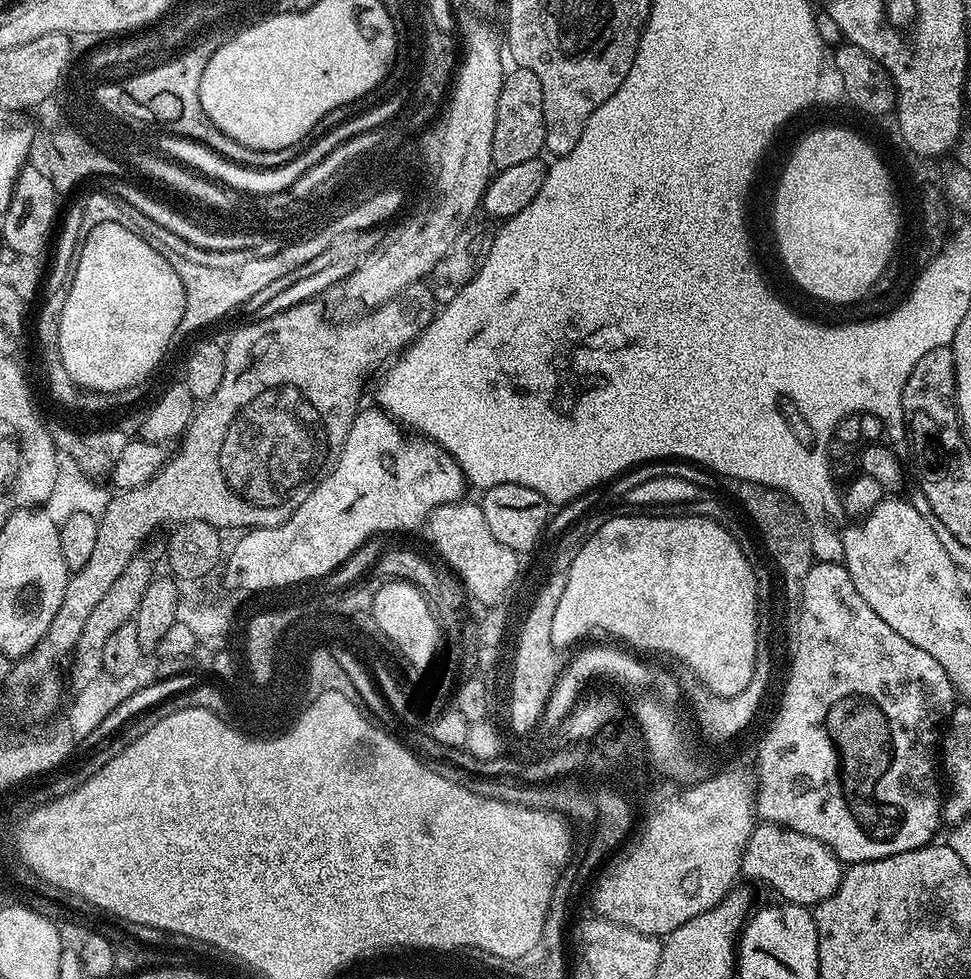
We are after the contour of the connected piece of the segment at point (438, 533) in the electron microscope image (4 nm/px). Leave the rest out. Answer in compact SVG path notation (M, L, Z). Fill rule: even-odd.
M449 502L433 510L426 521L428 536L436 547L436 552L460 575L468 592L480 604L496 604L505 599L505 589L509 588L516 571L515 560L489 535L483 507L476 504L455 504Z

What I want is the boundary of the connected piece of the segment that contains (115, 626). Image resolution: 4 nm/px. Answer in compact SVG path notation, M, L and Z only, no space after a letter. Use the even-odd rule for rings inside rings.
M144 554L135 556L128 563L126 570L122 570L122 574L118 574L114 586L110 586L110 591L104 595L102 602L98 602L98 606L94 606L94 611L91 612L90 618L86 618L86 626L82 629L82 638L77 642L76 651L71 657L71 660L73 659L73 689L77 690L88 685L89 681L93 681L94 678L97 678L99 674L104 672L102 649L106 647L107 640L114 635L114 630L118 630L120 627L135 621L138 602L142 602L142 594L146 594L146 590L151 586L154 579L152 564L147 560L146 556ZM135 572L141 572L140 580L132 581L131 576Z

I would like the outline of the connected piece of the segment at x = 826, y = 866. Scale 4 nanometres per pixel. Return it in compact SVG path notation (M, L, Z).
M767 822L757 825L747 840L741 875L776 890L785 903L815 907L832 896L843 876L841 861L825 846L808 835Z

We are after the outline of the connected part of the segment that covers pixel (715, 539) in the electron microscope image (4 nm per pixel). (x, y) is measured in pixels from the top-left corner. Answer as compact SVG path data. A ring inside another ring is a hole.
M685 514L679 516L616 516L605 519L599 530L592 533L584 545L577 552L572 565L568 570L568 593L561 601L558 618L552 628L552 641L557 649L564 650L571 646L575 640L588 636L592 631L609 632L620 640L625 640L627 647L639 650L644 654L658 654L673 656L683 667L693 671L694 674L709 688L710 692L718 696L732 696L742 692L750 683L756 666L756 635L758 634L758 620L760 604L756 597L757 569L752 569L746 553L740 549L740 544L731 536L727 527L706 517L694 517Z

